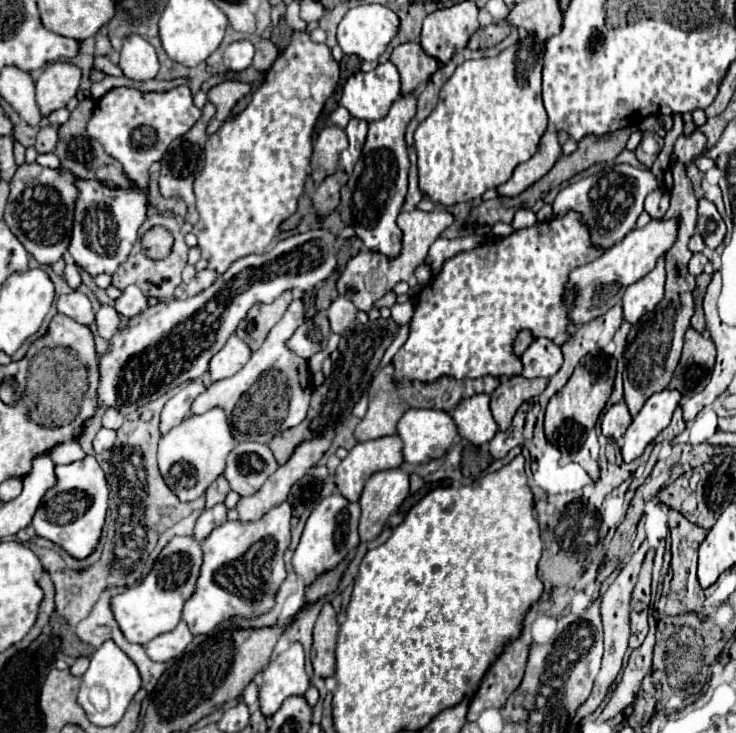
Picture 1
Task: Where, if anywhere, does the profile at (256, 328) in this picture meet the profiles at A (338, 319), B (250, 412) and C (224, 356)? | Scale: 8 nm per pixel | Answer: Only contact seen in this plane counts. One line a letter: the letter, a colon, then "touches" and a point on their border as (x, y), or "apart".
A: apart
B: touches (274, 324)
C: touches (244, 341)

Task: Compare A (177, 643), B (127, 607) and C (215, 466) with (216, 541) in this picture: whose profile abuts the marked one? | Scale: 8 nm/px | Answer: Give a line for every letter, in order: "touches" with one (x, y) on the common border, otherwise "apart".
A: touches (187, 627)
B: touches (195, 581)
C: apart

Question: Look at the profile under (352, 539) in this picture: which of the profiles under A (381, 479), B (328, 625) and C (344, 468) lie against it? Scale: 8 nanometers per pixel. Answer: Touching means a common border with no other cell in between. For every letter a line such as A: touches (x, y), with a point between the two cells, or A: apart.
A: touches (358, 521)
B: apart
C: touches (345, 497)

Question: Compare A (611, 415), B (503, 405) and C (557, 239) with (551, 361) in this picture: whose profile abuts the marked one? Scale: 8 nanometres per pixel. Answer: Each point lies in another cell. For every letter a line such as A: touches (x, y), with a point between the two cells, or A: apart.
A: apart
B: touches (534, 378)
C: touches (545, 338)

